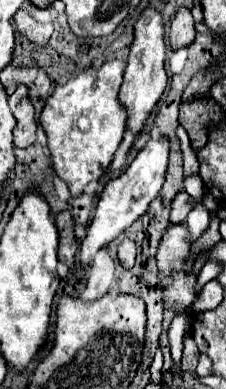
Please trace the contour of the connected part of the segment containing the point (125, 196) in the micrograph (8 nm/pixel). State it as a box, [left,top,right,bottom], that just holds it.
[79,138,169,266]

